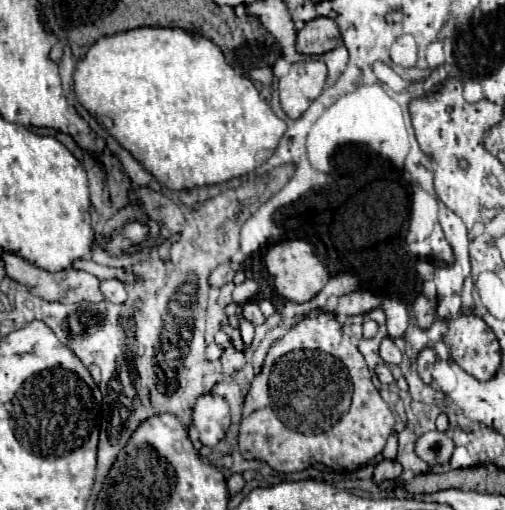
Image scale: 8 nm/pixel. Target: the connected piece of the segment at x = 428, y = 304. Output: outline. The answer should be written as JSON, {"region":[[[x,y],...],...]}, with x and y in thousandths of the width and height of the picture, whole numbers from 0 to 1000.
{"region":[[[832,576],[820,596],[816,596],[816,616],[824,624],[824,635],[832,643],[851,643],[859,631],[859,616],[863,616],[863,600],[867,600],[867,584],[851,588],[840,576]]]}

